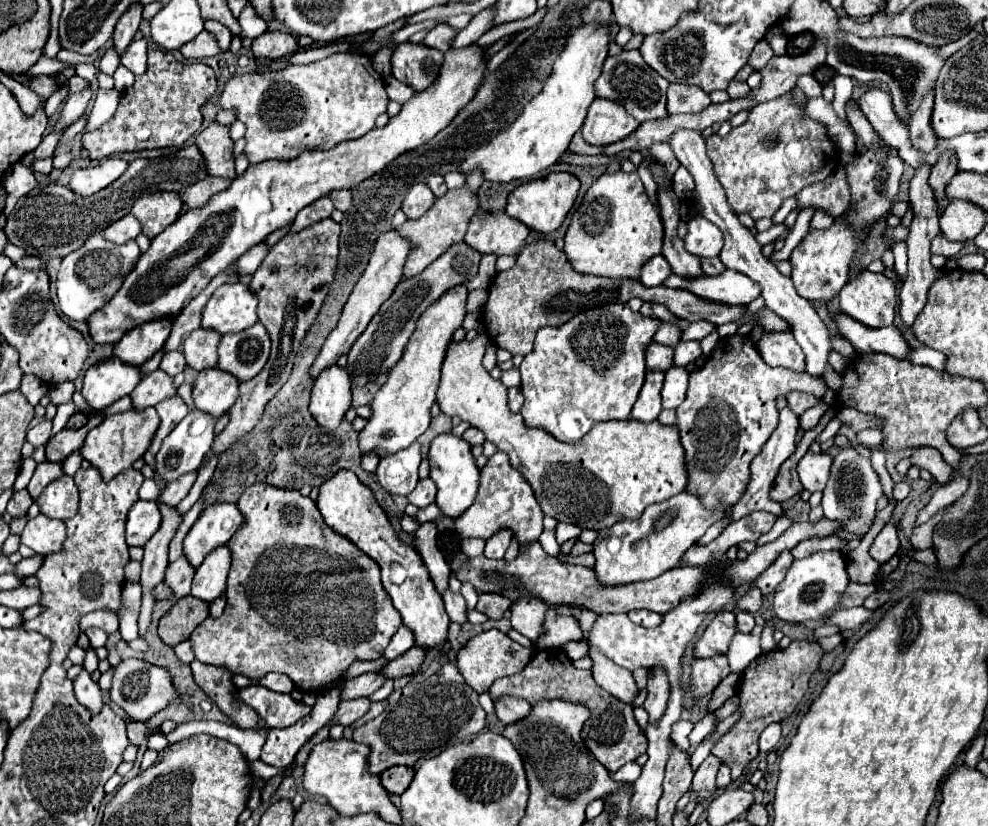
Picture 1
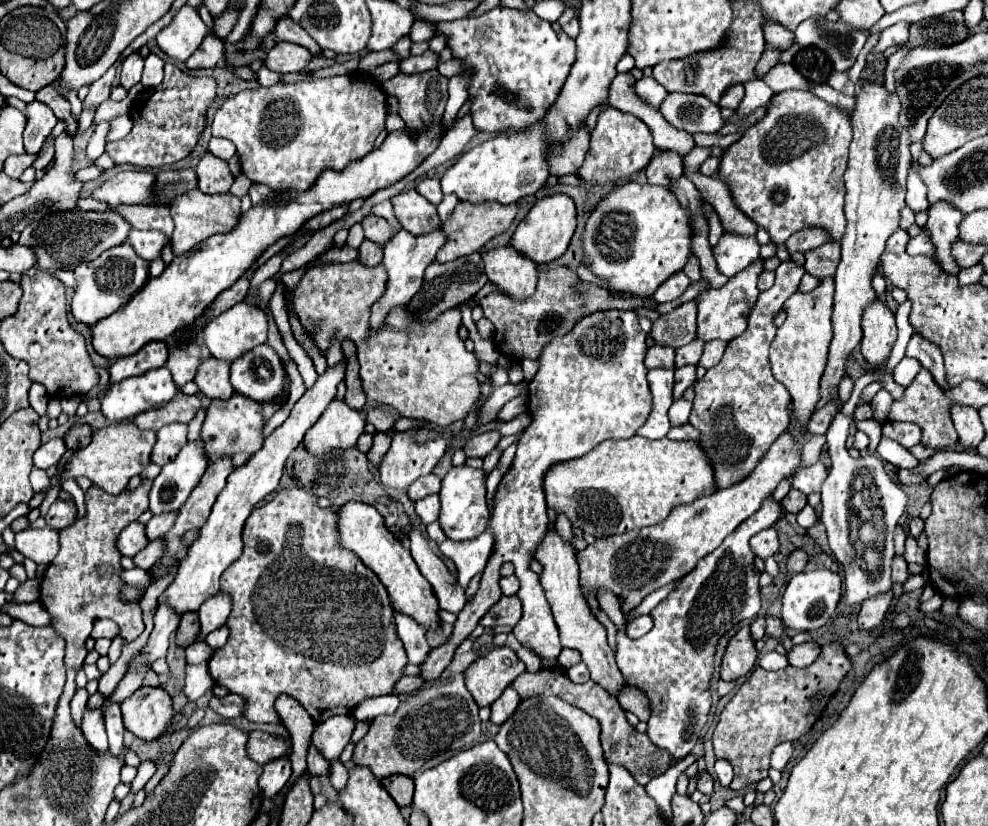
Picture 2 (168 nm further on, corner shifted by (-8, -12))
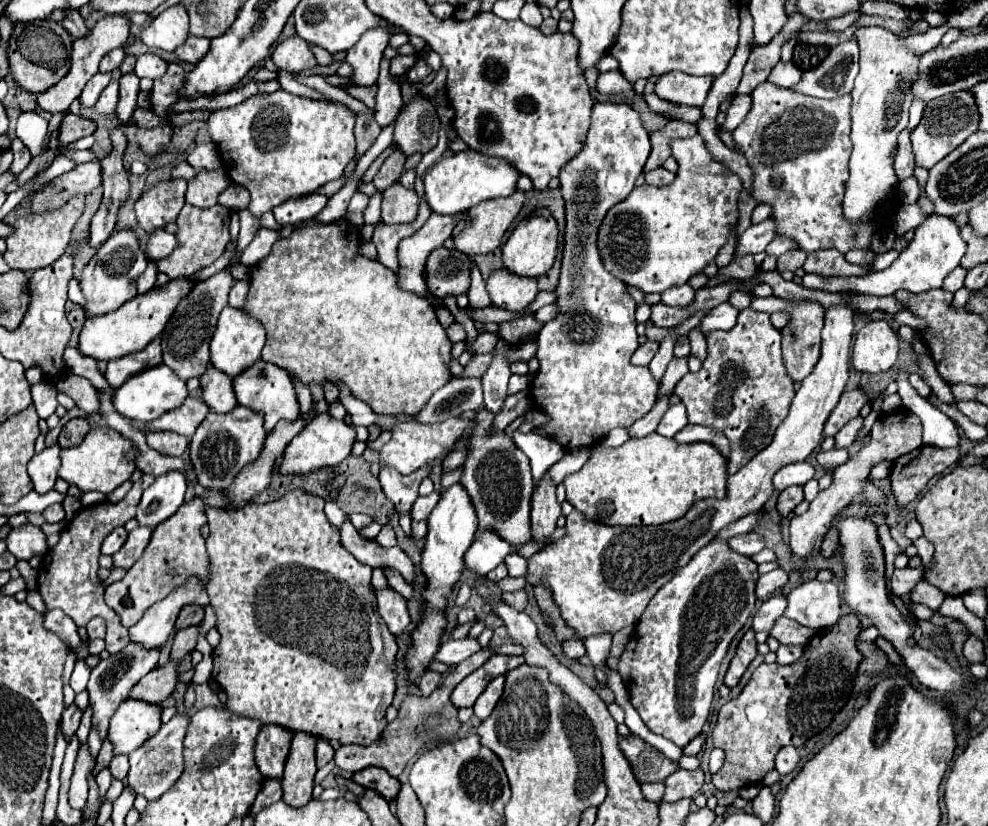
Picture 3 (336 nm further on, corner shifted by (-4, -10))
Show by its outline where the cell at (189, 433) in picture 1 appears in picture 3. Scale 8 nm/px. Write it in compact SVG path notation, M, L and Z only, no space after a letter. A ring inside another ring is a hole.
M165 474L163 478L157 478L143 492L135 520L141 526L149 526L149 528L155 528L157 524L165 522L183 504L185 490L187 490L187 482L185 476L181 474Z

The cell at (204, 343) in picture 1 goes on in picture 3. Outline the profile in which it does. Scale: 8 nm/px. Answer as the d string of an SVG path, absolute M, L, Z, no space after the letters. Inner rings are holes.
M209 366L207 372L201 376L201 388L203 388L203 400L213 412L227 414L237 406L233 380L227 378L227 374L215 370L213 366Z

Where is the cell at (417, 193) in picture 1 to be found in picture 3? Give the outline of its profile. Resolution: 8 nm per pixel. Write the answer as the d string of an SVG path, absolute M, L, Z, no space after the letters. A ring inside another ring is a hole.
M399 182L389 186L383 192L383 206L381 206L381 222L383 224L403 224L413 222L417 218L419 198L415 190L407 190Z

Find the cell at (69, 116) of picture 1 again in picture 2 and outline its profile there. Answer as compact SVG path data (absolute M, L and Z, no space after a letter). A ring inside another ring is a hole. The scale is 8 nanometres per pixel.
M111 66L99 80L95 80L95 82L89 86L89 94L87 94L87 98L83 100L83 108L91 108L91 106L101 104L103 100L107 100L109 94L111 94L113 78L115 78L115 68Z

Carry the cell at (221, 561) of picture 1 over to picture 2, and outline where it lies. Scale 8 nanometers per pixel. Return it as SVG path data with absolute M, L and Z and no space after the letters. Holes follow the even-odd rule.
M217 592L215 596L207 598L201 608L199 608L199 620L201 620L201 636L199 640L203 640L209 632L213 632L215 628L223 626L225 620L229 618L231 612L231 596L227 592Z

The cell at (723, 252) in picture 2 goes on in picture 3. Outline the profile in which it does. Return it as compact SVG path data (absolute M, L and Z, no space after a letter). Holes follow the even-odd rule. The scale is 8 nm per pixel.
M767 218L763 222L759 222L759 224L751 224L745 230L745 234L741 236L735 256L763 252L767 248L767 244L775 238L775 230L777 230L777 224L775 224L773 218Z

